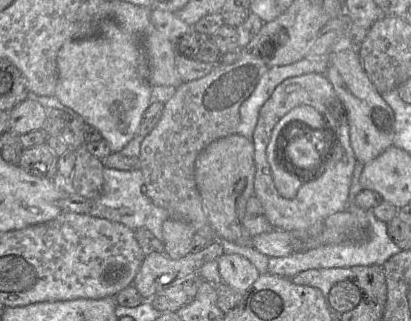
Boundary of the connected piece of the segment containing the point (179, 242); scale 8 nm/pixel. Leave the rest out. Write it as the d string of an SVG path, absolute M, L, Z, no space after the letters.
M169 218L162 226L164 252L171 259L181 259L192 251L192 238L196 228L185 221Z

